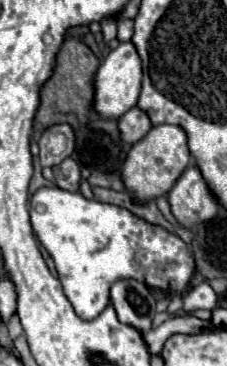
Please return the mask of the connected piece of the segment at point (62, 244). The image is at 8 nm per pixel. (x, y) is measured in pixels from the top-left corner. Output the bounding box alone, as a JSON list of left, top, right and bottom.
[29,187,195,319]

